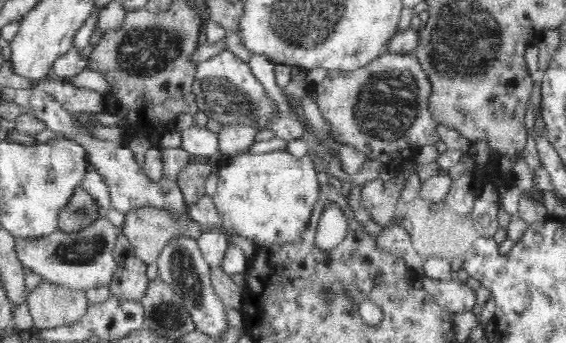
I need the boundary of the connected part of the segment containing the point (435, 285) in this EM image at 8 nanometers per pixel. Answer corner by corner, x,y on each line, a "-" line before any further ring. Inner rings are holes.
427,276
420,277
423,289
433,297
445,312
450,314
453,311
472,311
476,304
476,294
469,285
463,281
433,280

